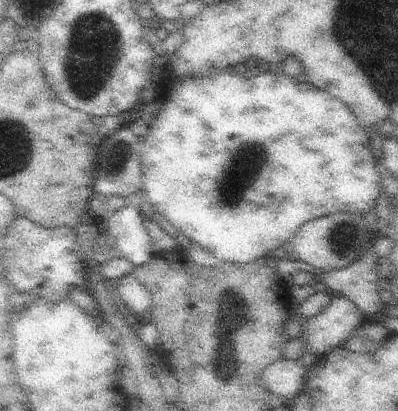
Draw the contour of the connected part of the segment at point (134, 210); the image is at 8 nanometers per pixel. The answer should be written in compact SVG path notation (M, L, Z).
M126 200L128 205L122 210L109 214L104 218L107 226L107 236L114 244L116 254L129 260L134 268L148 264L157 254L144 226L144 208Z

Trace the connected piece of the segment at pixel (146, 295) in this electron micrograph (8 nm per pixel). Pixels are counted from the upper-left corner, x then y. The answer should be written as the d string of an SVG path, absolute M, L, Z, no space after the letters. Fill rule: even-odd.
M127 272L121 279L116 291L117 298L125 302L136 318L142 318L151 305L151 294L148 288L139 281L139 278L132 272Z

